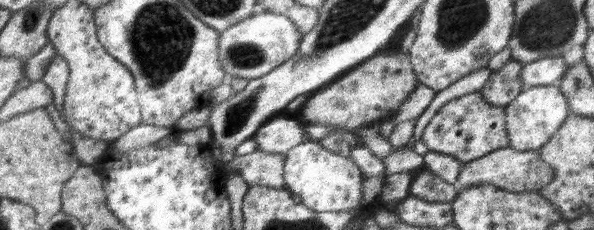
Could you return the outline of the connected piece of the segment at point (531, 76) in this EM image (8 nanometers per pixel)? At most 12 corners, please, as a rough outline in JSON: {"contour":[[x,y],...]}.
{"contour":[[564,56],[524,65],[522,90],[556,84],[570,68]]}

